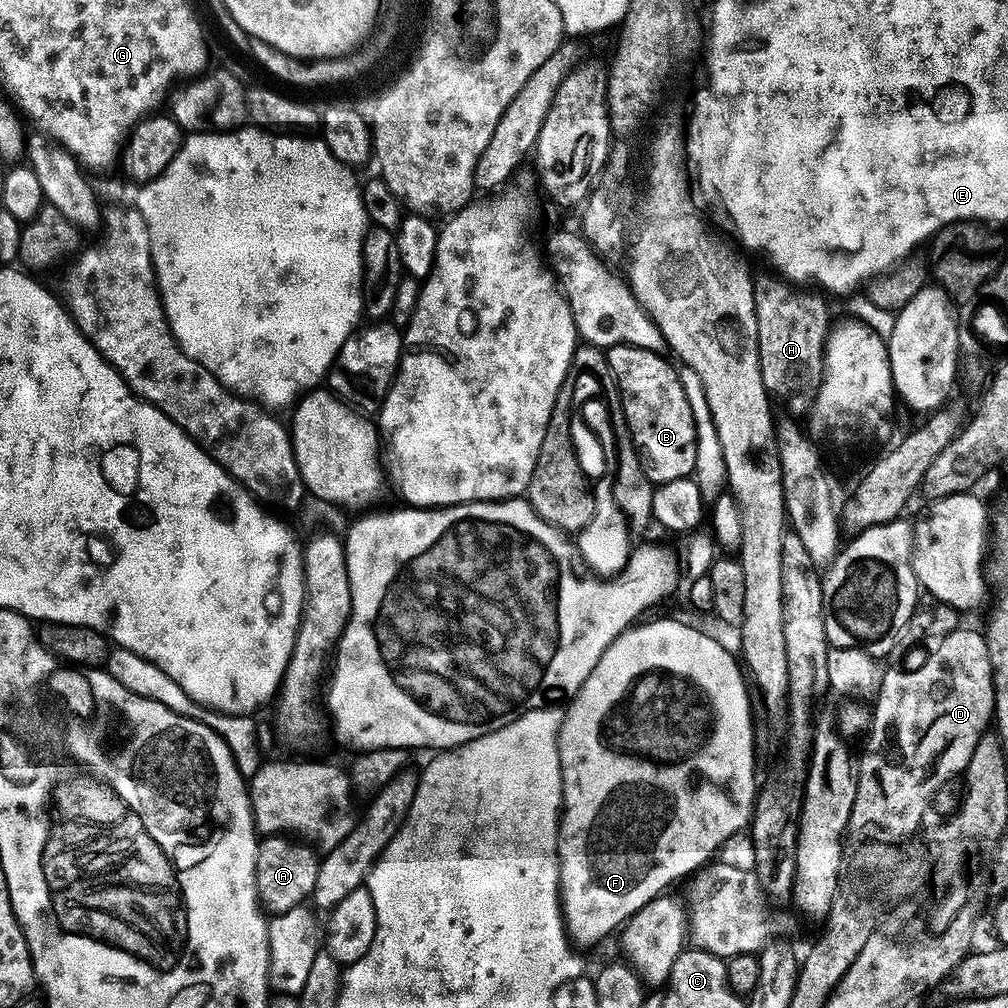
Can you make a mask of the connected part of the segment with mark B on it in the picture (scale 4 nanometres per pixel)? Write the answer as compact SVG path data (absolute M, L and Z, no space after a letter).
M615 344L607 349L606 355L612 379L620 391L632 445L640 455L640 465L644 467L645 476L656 486L691 477L696 468L696 416L692 413L692 404L688 401L688 392L684 389L679 374L663 360L665 357L661 353L642 350L629 344Z

